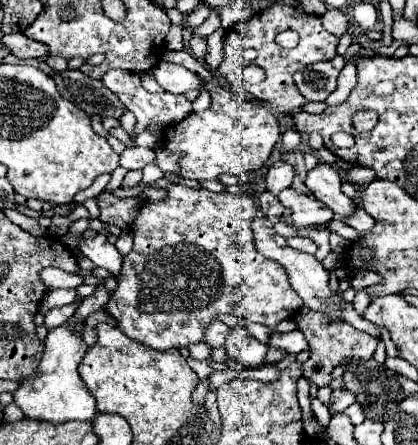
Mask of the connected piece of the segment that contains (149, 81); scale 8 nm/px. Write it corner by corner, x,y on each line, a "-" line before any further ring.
148,70
148,72
142,72
140,76
142,76
142,86
144,86
144,90
148,90
148,92
152,92
152,94
164,92
164,90
160,88
160,84
156,84
156,78
152,76
152,70

